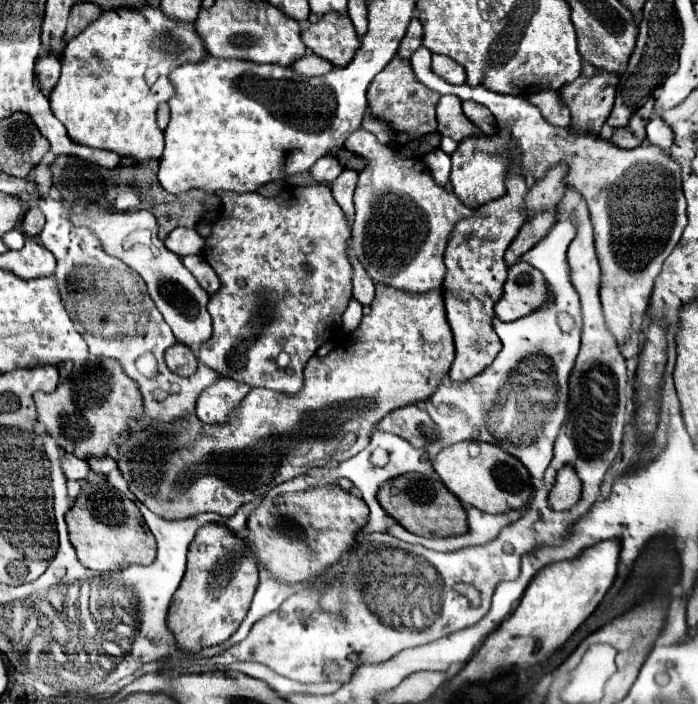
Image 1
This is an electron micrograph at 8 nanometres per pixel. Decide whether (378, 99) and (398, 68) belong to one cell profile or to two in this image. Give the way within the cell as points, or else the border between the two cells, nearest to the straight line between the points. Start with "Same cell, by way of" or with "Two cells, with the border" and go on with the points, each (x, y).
Same cell, by way of (394, 97)

